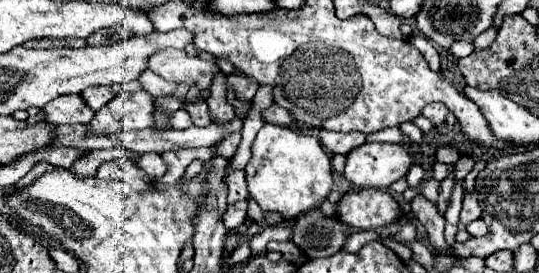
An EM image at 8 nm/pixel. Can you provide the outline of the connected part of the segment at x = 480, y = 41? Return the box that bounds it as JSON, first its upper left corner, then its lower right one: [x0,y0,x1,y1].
[474,27,498,51]

